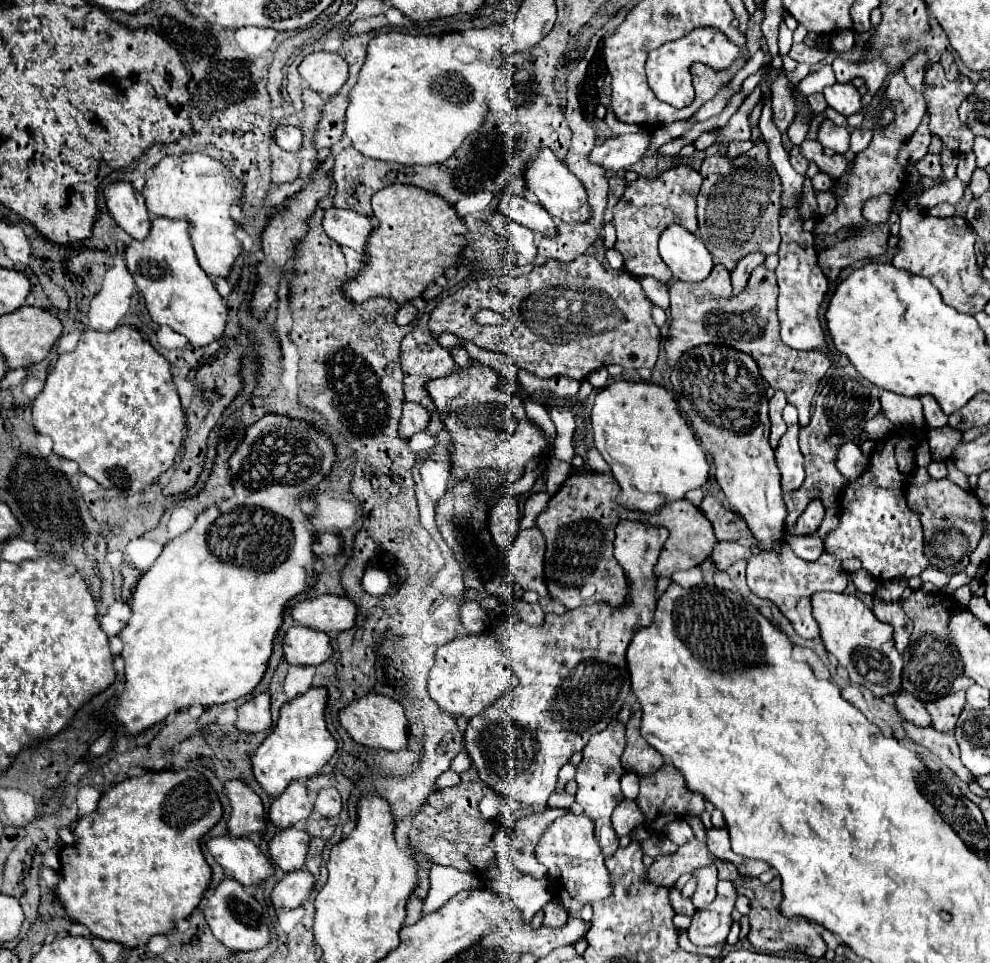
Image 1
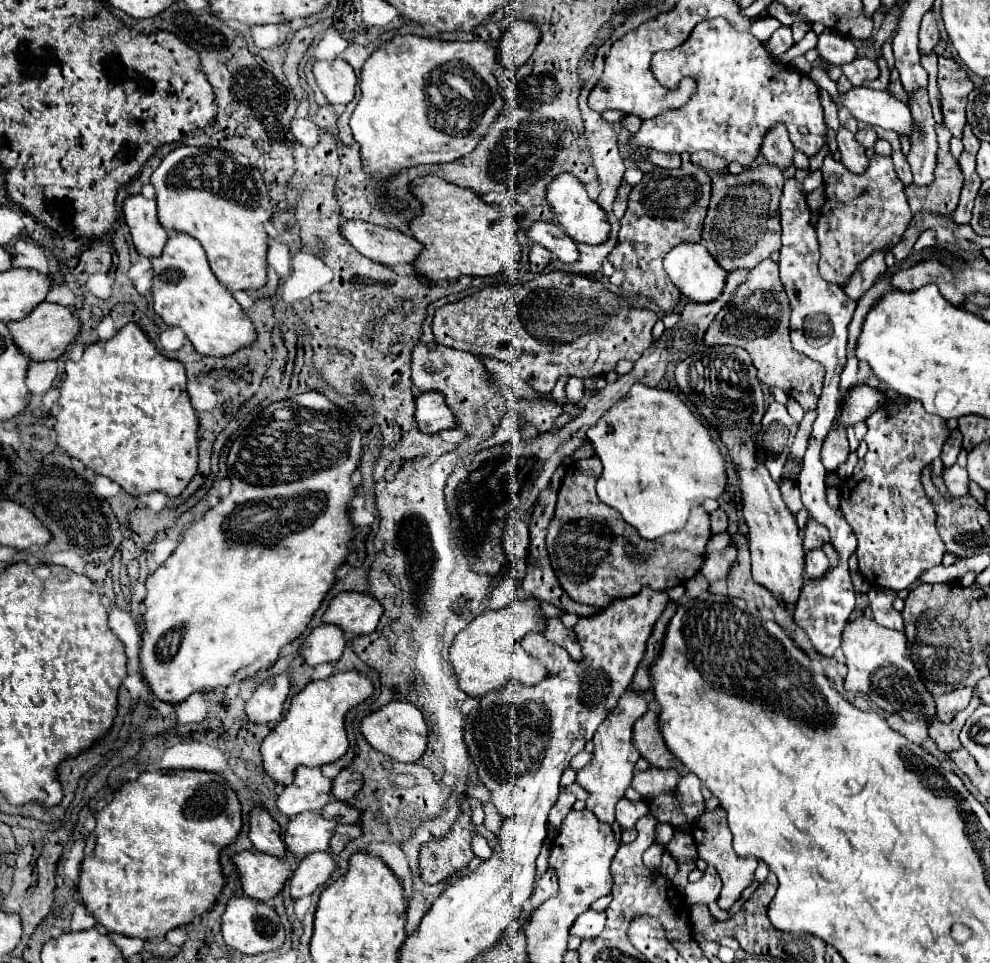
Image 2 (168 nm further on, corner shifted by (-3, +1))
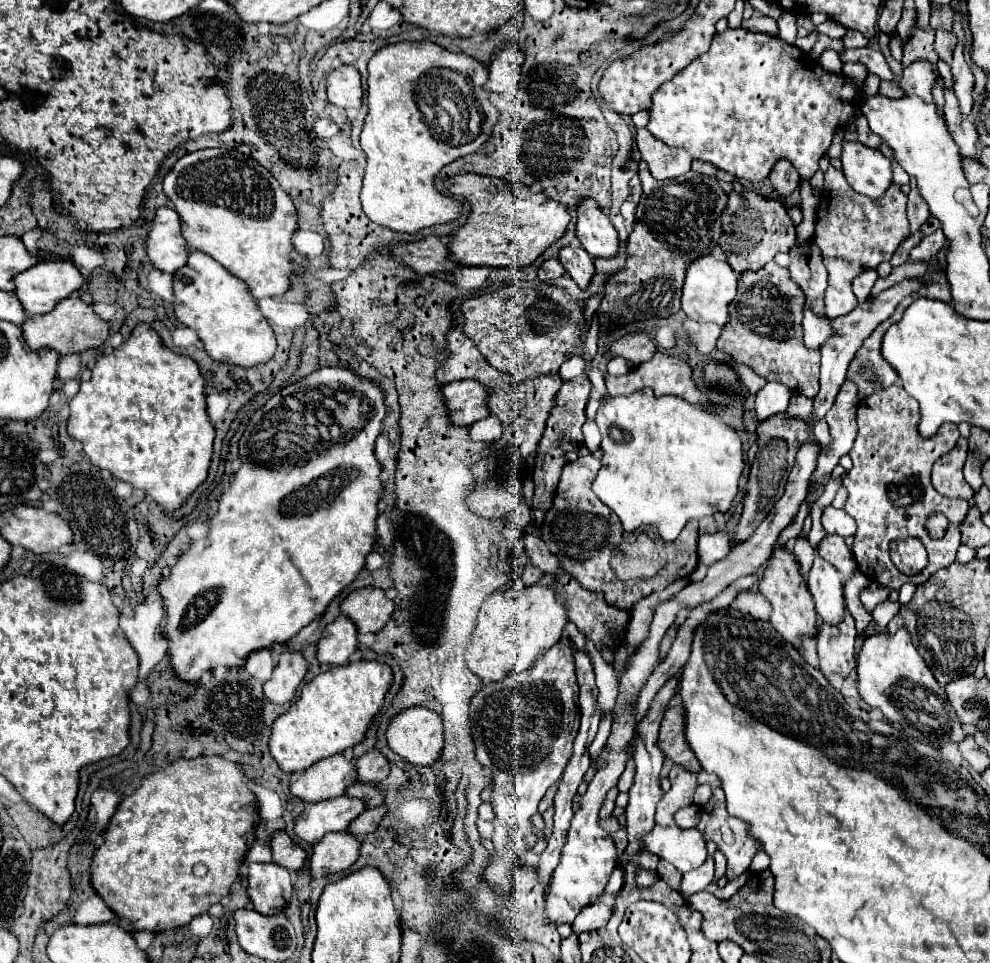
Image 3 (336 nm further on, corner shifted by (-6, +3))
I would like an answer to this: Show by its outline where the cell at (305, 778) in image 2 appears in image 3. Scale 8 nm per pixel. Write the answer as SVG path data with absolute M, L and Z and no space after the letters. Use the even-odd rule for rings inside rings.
M335 754L317 760L305 772L295 776L289 790L301 802L313 804L341 796L343 790L351 784L355 784L353 760L345 760L343 754Z

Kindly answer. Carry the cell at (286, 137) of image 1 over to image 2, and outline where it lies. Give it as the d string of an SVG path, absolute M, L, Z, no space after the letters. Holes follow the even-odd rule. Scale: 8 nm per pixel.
M292 120L292 132L294 132L296 140L308 148L314 148L318 144L320 128L318 128L318 124L314 124L310 120Z

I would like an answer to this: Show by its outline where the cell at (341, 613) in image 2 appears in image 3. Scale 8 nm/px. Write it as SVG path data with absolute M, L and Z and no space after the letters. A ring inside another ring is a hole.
M379 588L353 590L341 602L341 614L351 618L361 634L379 632L393 614L393 600L389 600Z

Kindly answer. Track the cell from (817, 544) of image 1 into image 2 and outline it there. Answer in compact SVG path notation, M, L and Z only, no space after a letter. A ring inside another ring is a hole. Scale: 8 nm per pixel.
M810 550L806 552L806 576L810 580L820 580L828 572L830 562L822 550Z

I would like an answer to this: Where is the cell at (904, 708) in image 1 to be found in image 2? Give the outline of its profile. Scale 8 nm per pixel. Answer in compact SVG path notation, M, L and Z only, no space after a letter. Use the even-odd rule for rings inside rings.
M972 706L960 714L956 714L956 718L950 722L950 724L942 724L940 720L932 718L930 724L926 724L928 732L930 732L930 738L938 744L938 748L946 754L946 752L954 752L958 750L962 744L958 740L958 734L962 730L962 726L966 724L968 716L972 714Z

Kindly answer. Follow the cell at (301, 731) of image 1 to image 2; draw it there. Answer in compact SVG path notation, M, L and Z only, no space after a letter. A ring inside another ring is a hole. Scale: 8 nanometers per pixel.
M356 670L338 672L338 674L332 674L332 676L324 678L324 680L312 680L310 684L306 684L306 688L292 698L292 704L290 704L286 716L276 724L276 728L262 742L260 750L262 750L262 756L264 756L266 774L274 782L288 786L288 784L292 784L294 770L300 764L304 764L304 766L324 766L324 764L330 764L330 762L336 762L338 758L342 758L346 754L346 750L348 750L348 736L346 736L344 718L356 704L360 704L366 698L370 698L372 692L374 692L372 680L368 676L356 672Z

